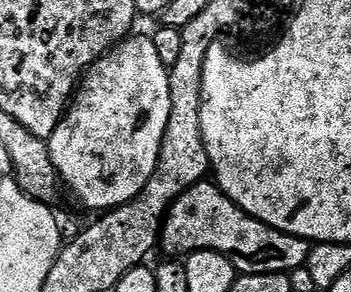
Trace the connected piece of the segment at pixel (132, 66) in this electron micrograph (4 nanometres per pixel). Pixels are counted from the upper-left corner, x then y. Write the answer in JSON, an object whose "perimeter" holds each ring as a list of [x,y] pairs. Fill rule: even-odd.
{"perimeter":[[[129,36],[117,42],[107,54],[84,71],[70,105],[58,128],[46,141],[53,171],[88,210],[107,212],[134,201],[146,188],[162,148],[162,136],[170,120],[169,67],[162,64],[151,37]]]}

